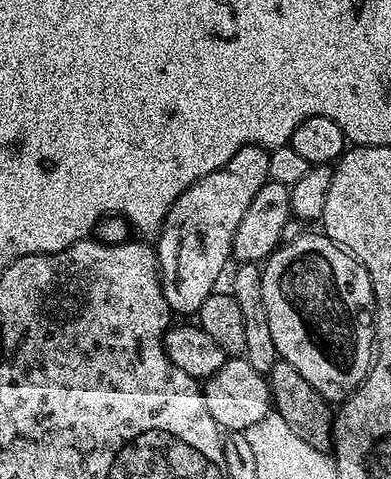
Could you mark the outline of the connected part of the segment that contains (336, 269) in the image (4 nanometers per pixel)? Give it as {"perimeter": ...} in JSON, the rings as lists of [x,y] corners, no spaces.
{"perimeter":[[[320,232],[304,236],[273,250],[263,265],[263,307],[267,311],[267,327],[275,339],[277,356],[291,363],[319,396],[330,403],[341,403],[353,396],[369,376],[375,356],[375,302],[373,280],[361,264],[330,237]]]}

